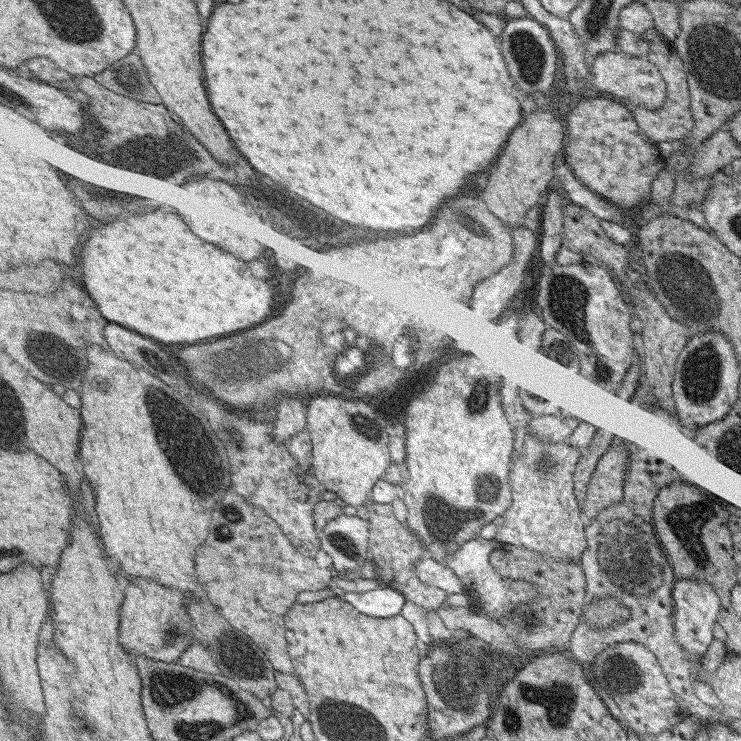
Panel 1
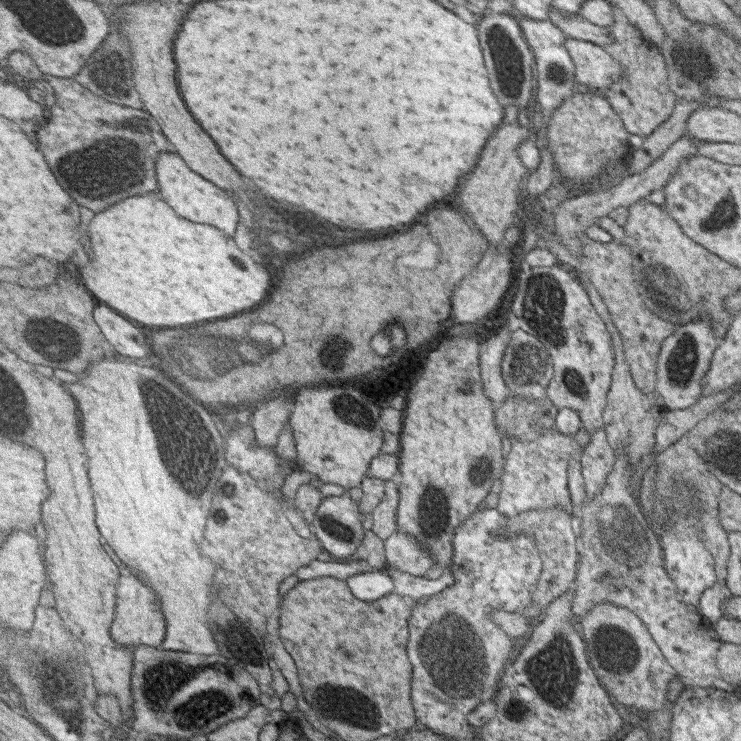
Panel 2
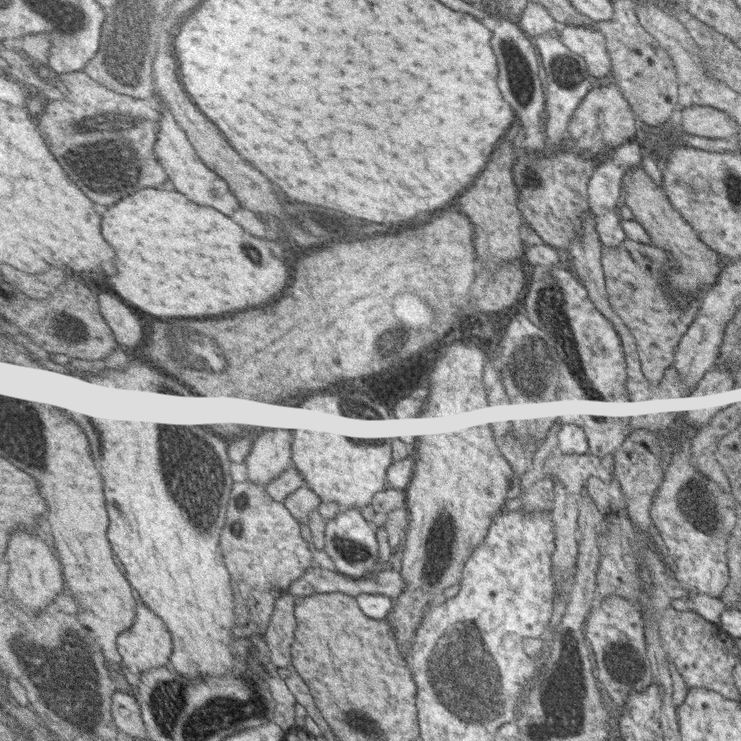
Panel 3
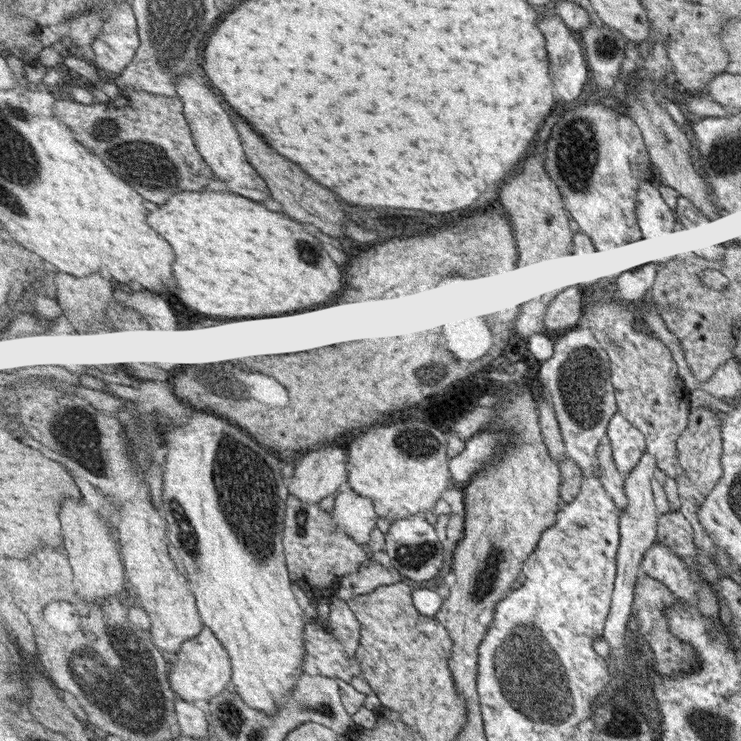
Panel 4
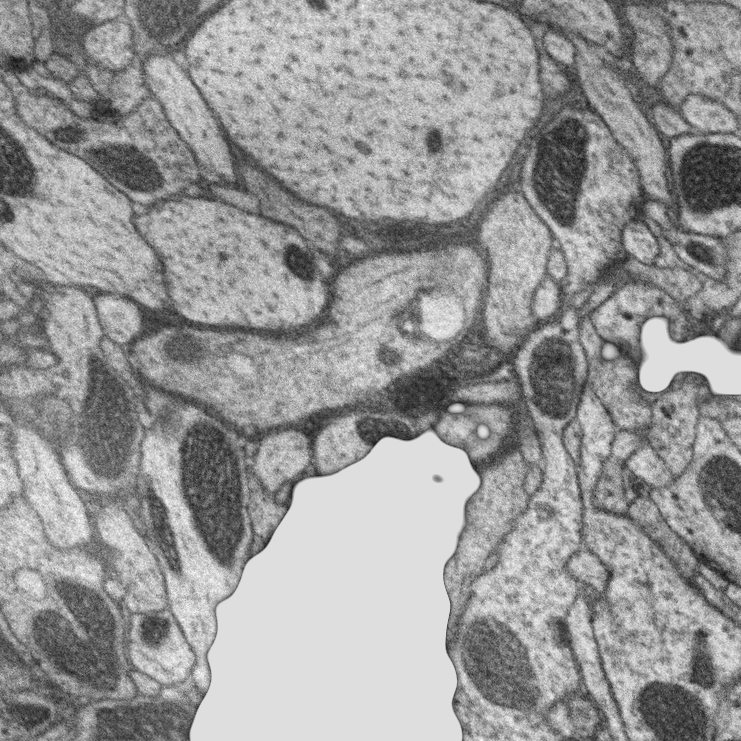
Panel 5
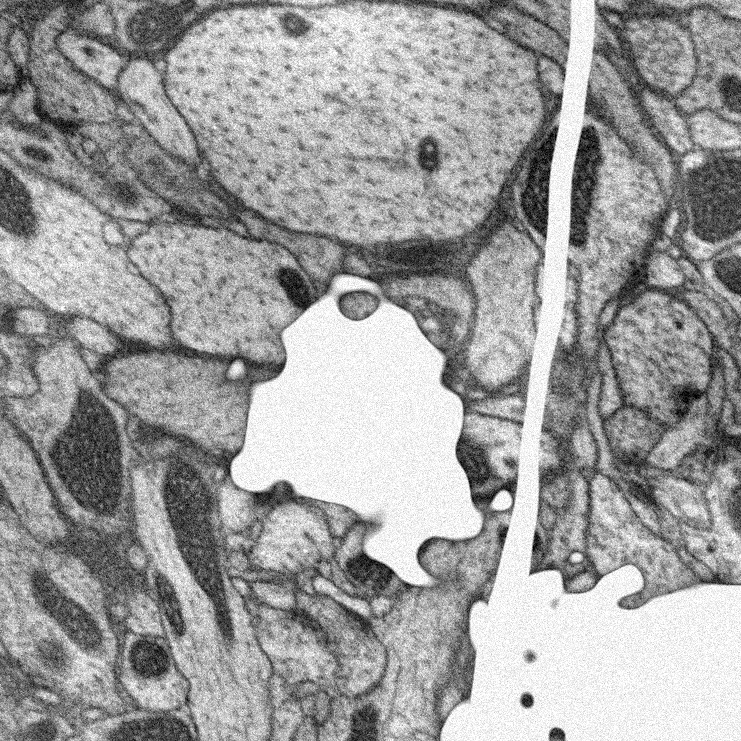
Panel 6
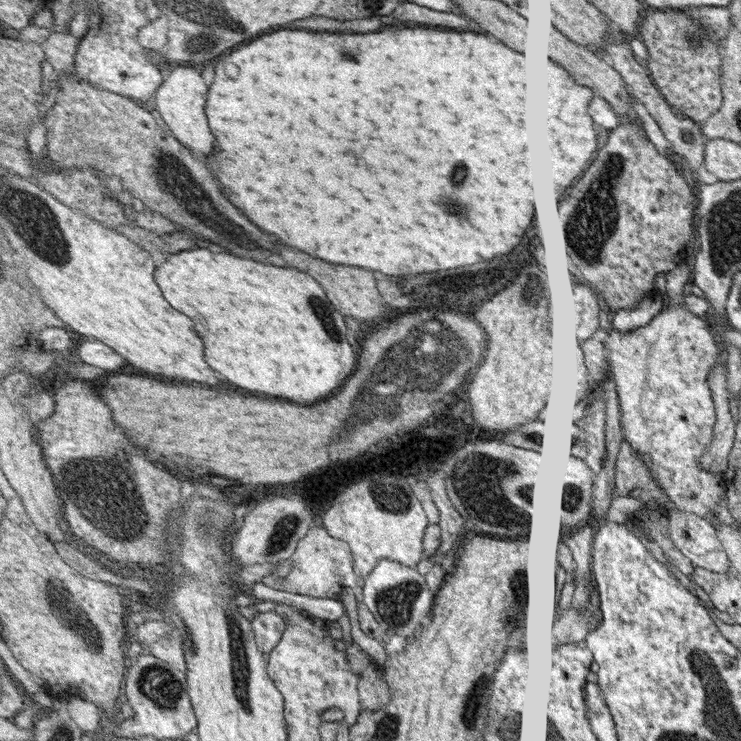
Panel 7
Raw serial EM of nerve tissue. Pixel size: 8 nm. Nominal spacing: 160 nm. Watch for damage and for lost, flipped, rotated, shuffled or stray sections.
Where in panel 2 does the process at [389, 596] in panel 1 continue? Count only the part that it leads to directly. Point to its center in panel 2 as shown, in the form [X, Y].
[370, 586]

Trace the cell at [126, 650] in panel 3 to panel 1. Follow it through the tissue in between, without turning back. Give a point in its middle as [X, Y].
[154, 620]

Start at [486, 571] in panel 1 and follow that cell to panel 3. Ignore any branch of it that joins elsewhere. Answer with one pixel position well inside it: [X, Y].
[471, 661]

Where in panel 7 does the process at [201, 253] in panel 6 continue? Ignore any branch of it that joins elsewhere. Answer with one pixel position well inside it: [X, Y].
[263, 325]

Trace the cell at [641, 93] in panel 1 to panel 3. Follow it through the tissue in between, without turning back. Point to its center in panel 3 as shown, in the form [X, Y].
[592, 45]

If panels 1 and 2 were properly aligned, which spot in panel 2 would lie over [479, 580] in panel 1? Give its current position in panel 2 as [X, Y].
[464, 551]

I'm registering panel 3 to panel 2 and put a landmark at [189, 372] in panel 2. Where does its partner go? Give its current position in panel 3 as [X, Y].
[189, 359]

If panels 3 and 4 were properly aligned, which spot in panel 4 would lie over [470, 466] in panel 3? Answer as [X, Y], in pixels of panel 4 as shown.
[516, 461]

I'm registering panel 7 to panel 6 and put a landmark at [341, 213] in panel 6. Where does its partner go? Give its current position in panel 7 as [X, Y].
[359, 236]

